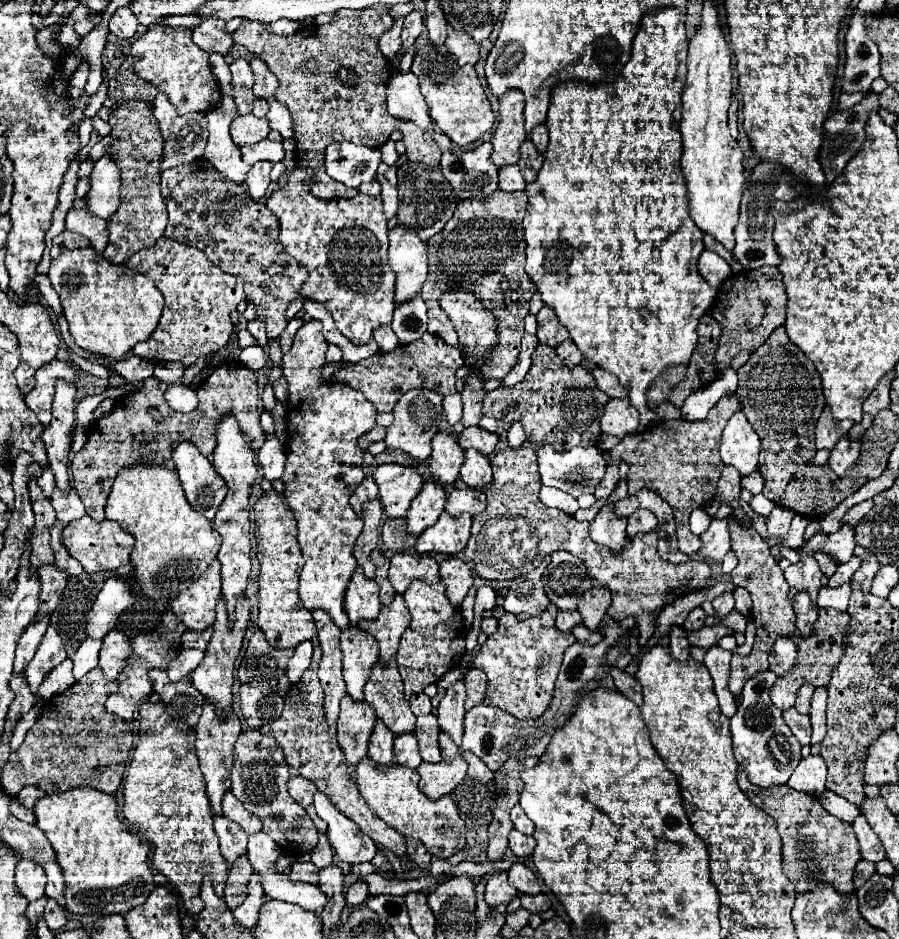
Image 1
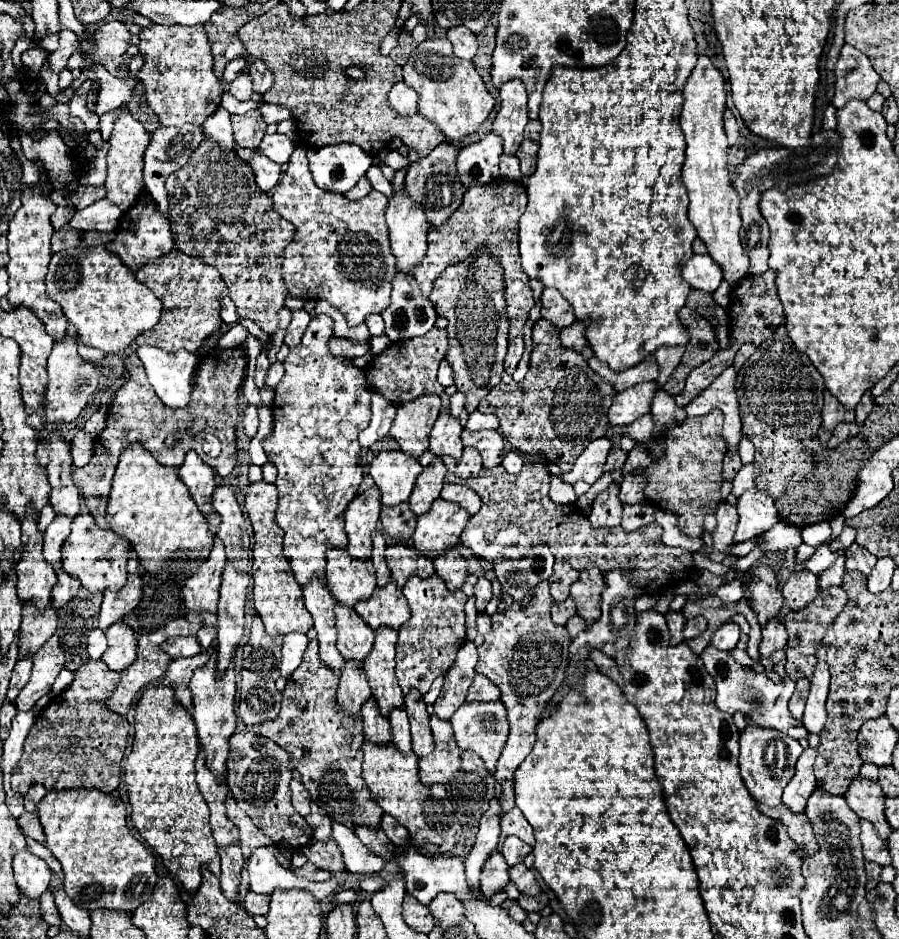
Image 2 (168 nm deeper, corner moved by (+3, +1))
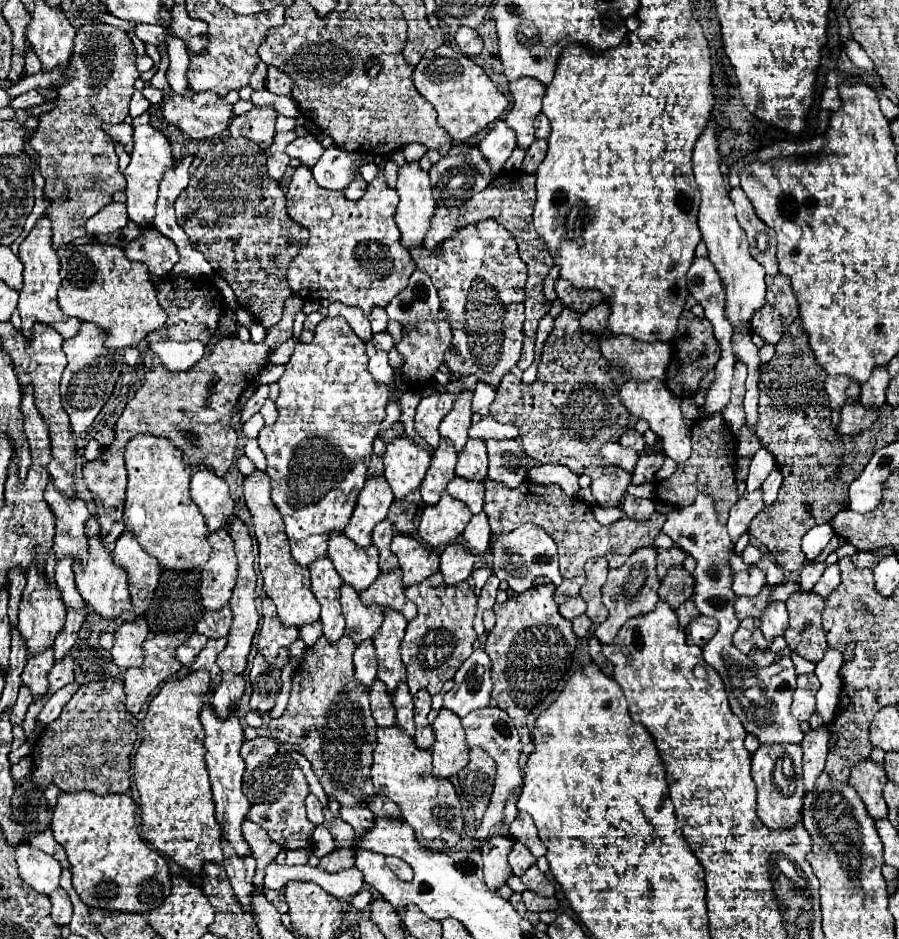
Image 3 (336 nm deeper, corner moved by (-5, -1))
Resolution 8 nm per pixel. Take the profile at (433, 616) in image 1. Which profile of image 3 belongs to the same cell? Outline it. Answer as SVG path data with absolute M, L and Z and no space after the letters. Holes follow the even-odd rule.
M434 573L426 581L416 583L404 591L406 597L412 599L418 607L418 617L408 621L406 635L402 641L402 661L408 669L408 681L406 683L408 683L412 695L416 695L418 689L422 689L422 687L428 689L430 695L436 695L442 689L442 685L454 677L456 669L462 665L462 659L466 659L472 653L472 649L474 649L472 645L476 641L476 631L472 627L472 621L476 615L476 597L474 597L468 581L462 581L460 585L454 585L454 587L440 585L440 581L442 581L442 575Z

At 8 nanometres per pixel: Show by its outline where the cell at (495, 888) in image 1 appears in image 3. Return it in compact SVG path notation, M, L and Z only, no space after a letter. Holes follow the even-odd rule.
M492 835L480 849L482 861L484 861L484 881L490 885L490 889L498 889L506 883L506 879L512 875L512 869L508 865L508 853L512 849L514 841L508 835Z

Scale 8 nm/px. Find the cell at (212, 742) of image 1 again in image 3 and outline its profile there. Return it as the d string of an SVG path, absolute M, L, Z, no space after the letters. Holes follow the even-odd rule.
M222 837L222 849L224 849L224 869L226 869L228 877L230 877L234 893L236 893L238 901L242 903L242 907L250 909L246 897L250 897L252 877L254 877L254 869L256 869L256 859L254 859L252 853L246 855L246 857L236 855L232 845L226 843L226 837Z

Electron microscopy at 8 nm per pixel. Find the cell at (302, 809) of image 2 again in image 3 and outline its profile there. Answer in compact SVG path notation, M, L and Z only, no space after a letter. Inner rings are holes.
M310 793L306 797L306 811L308 811L308 819L314 823L314 825L320 825L324 821L324 815L322 815L322 805L320 801Z

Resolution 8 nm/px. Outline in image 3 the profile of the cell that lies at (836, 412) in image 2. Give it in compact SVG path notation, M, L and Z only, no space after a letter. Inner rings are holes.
M828 377L824 387L828 391L832 411L838 411L848 401L858 401L860 397L860 385L854 385L850 377Z

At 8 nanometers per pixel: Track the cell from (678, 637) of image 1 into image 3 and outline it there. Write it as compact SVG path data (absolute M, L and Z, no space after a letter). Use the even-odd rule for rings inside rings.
M686 601L686 603L682 603L678 609L676 609L676 617L678 617L678 623L680 623L680 627L682 629L686 629L688 625L690 625L690 621L694 619L694 617L698 617L700 613L698 613L698 609L696 609L696 605L692 603L692 601Z

